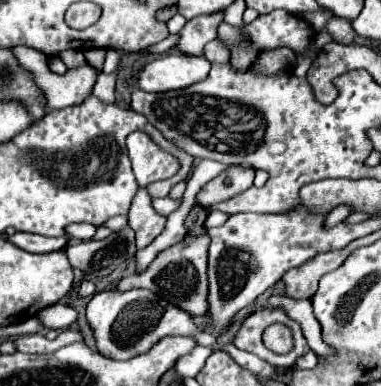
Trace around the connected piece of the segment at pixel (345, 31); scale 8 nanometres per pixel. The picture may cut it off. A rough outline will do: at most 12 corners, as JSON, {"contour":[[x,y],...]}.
{"contour":[[331,18],[321,28],[337,44],[355,44],[357,32],[345,18]]}

